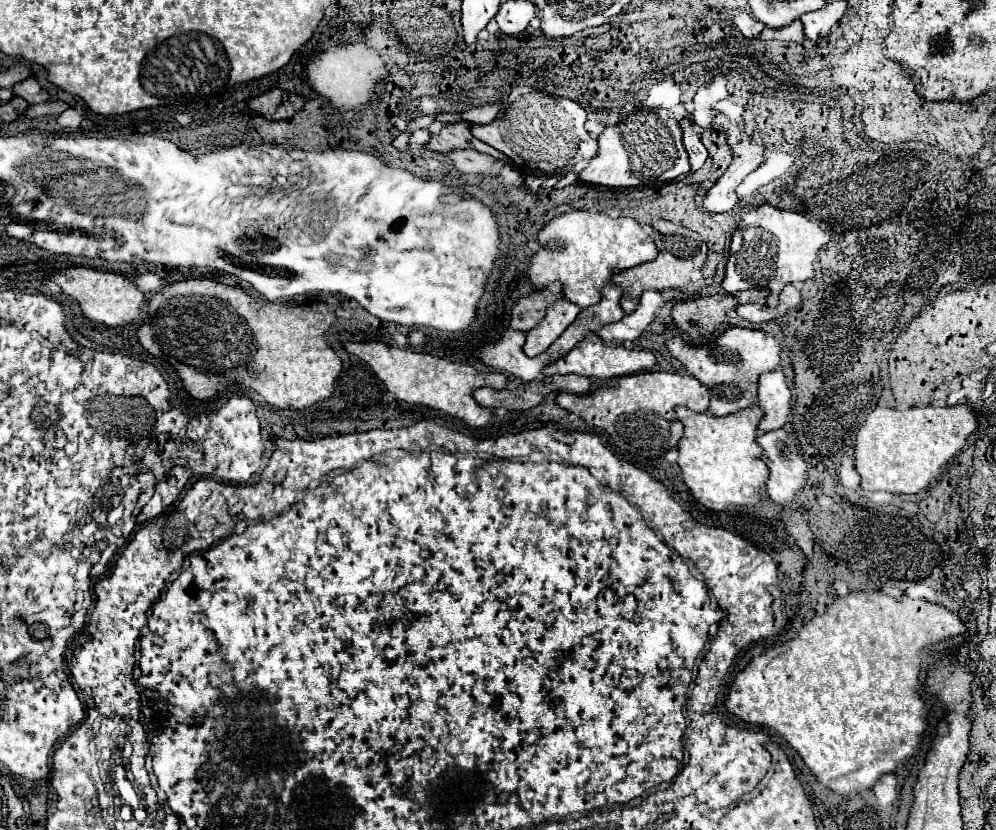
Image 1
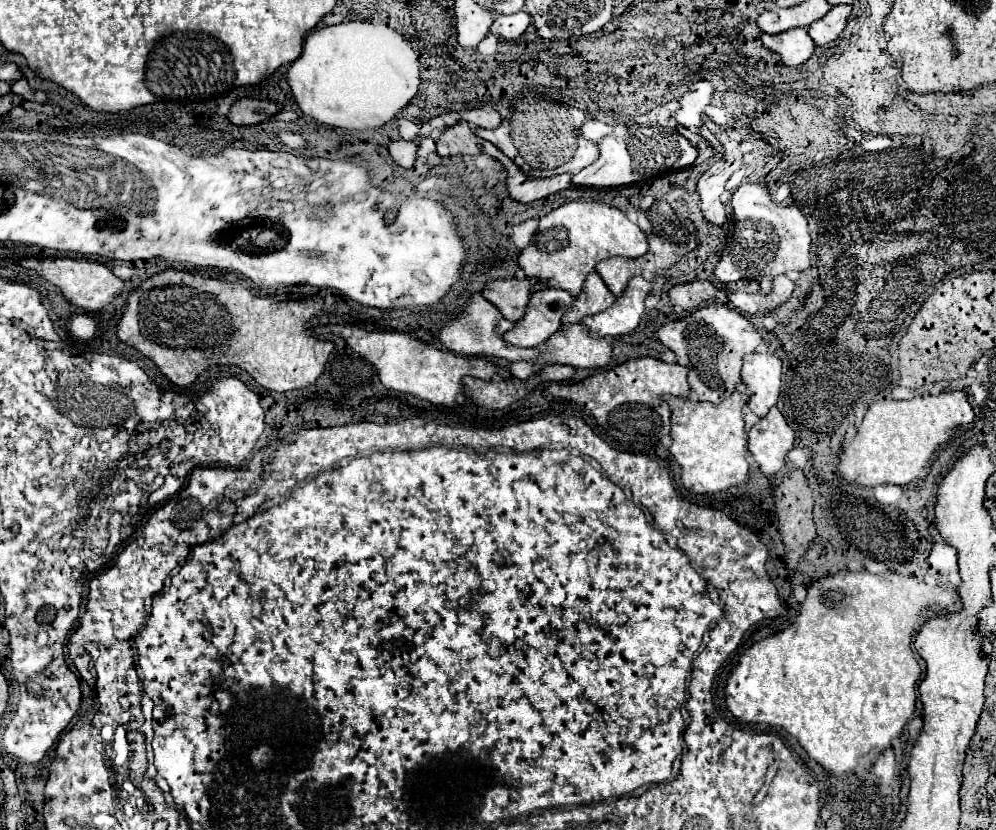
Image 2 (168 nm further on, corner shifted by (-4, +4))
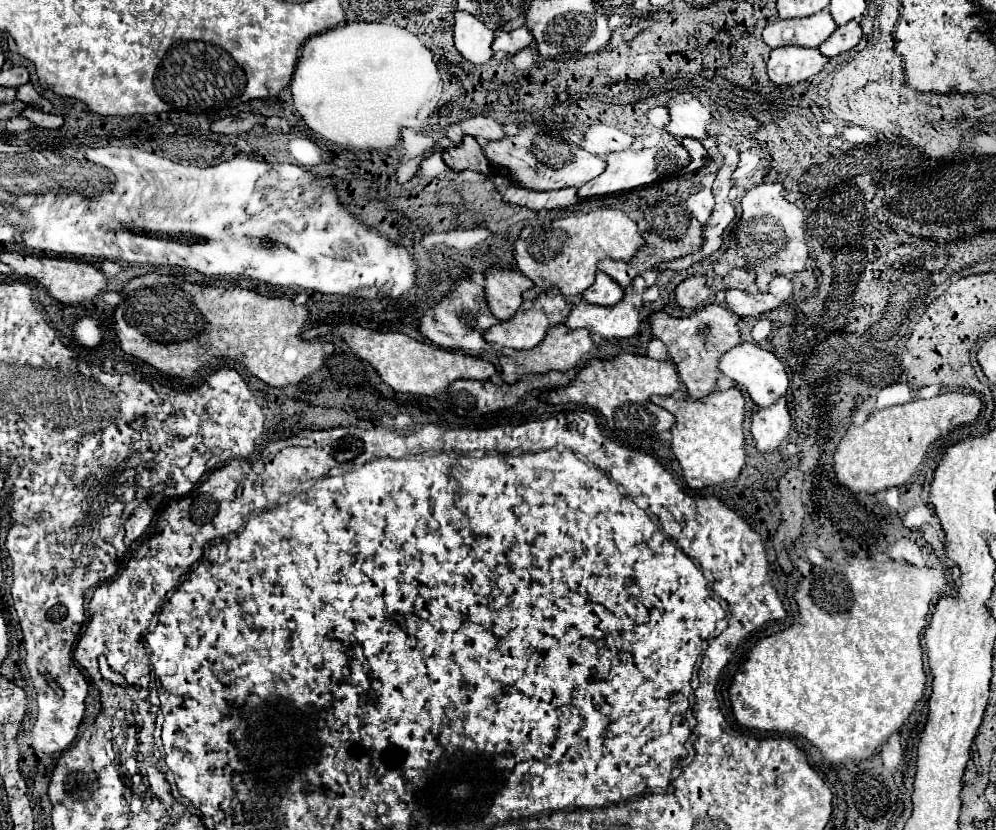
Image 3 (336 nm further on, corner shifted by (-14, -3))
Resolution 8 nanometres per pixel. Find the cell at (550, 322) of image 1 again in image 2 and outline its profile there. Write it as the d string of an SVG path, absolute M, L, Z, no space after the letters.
M543 288L539 292L535 292L529 300L529 308L525 310L525 316L521 320L517 320L513 324L513 330L509 330L505 334L505 342L519 346L519 348L539 348L541 344L545 344L545 340L559 330L561 326L561 318L565 314L565 310L573 304L573 296L565 290L557 290L557 288Z

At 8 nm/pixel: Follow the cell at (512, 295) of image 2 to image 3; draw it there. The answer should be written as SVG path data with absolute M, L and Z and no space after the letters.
M493 267L485 273L485 295L491 311L501 321L513 319L513 315L523 305L523 293L533 289L535 283L519 271Z

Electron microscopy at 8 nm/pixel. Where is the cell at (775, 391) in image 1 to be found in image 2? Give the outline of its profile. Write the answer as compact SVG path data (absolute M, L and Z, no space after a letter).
M753 352L745 356L741 366L741 380L747 386L747 406L763 418L771 406L777 404L781 390L781 360L767 352Z

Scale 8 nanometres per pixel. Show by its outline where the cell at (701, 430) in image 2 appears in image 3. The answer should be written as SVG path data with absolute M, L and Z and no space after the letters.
M737 387L715 391L703 401L677 401L673 397L653 397L651 401L675 415L675 425L671 427L671 449L691 489L713 487L725 481L733 481L741 475L745 467L745 397Z

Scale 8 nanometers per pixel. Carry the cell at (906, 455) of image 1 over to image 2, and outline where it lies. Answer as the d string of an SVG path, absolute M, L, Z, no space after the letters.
M963 390L941 392L937 396L915 396L909 400L887 398L873 402L859 424L857 434L851 442L841 446L837 470L843 480L861 486L905 486L917 482L929 472L933 452L943 442L949 442L959 426L971 424L973 418L975 412Z

